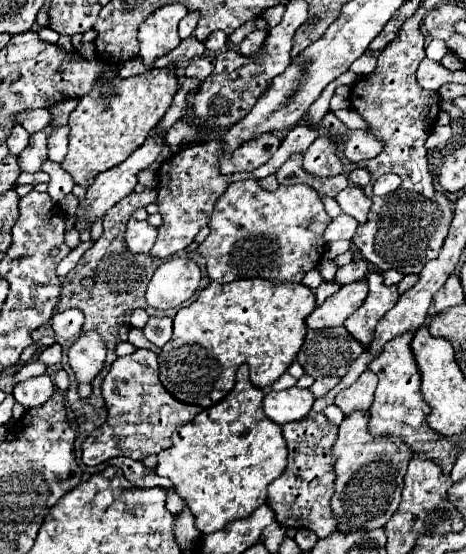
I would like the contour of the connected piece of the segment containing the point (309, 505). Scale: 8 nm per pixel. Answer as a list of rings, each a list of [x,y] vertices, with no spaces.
[[[310,412],[306,418],[282,426],[282,434],[284,434],[284,440],[288,444],[288,466],[286,466],[284,474],[268,486],[268,506],[272,504],[272,510],[276,514],[276,522],[280,526],[284,526],[284,528],[310,528],[318,538],[326,538],[334,532],[336,518],[330,510],[330,496],[334,494],[334,478],[336,476],[332,470],[330,448],[336,442],[336,432],[338,432],[338,426],[330,424],[324,418],[324,414],[318,414],[318,412]]]

